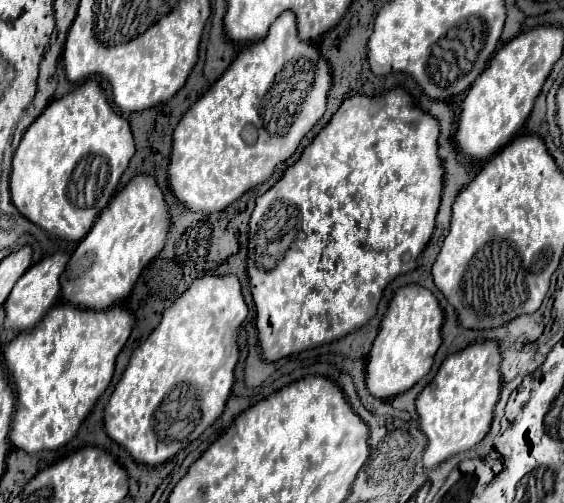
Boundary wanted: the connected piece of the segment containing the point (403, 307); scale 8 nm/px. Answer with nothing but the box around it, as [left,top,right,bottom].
[367,284,443,398]

